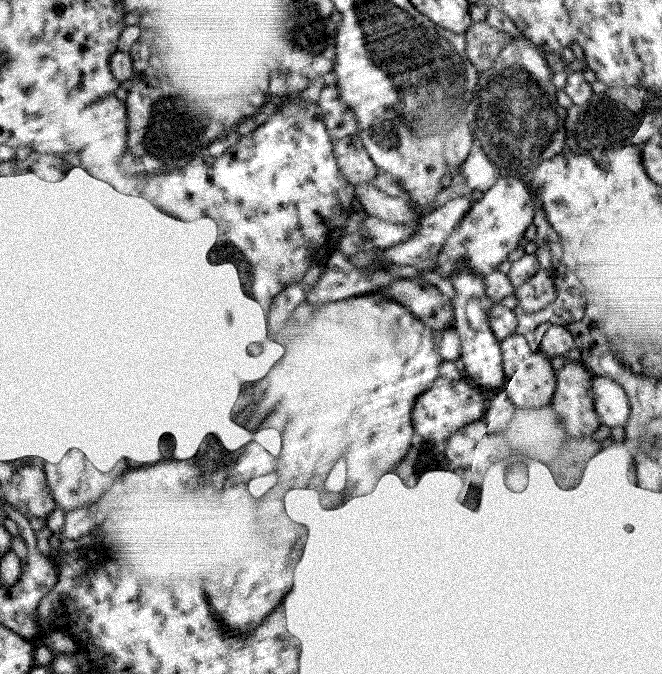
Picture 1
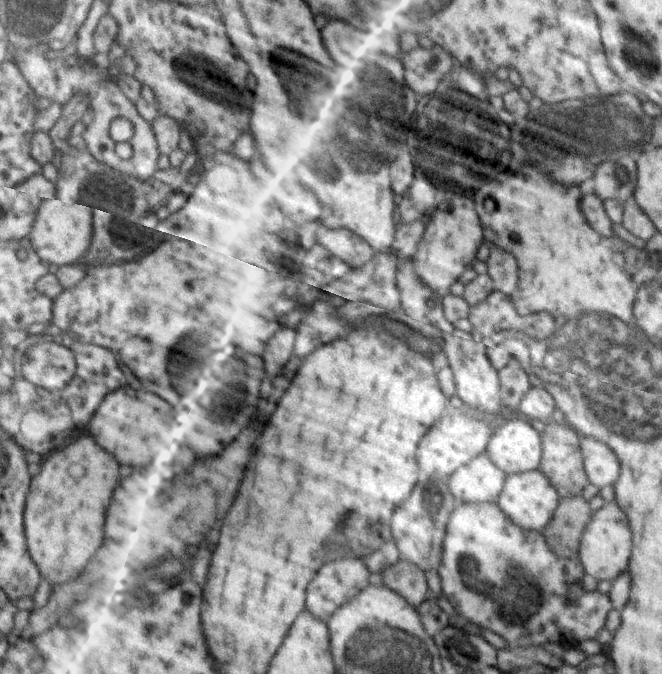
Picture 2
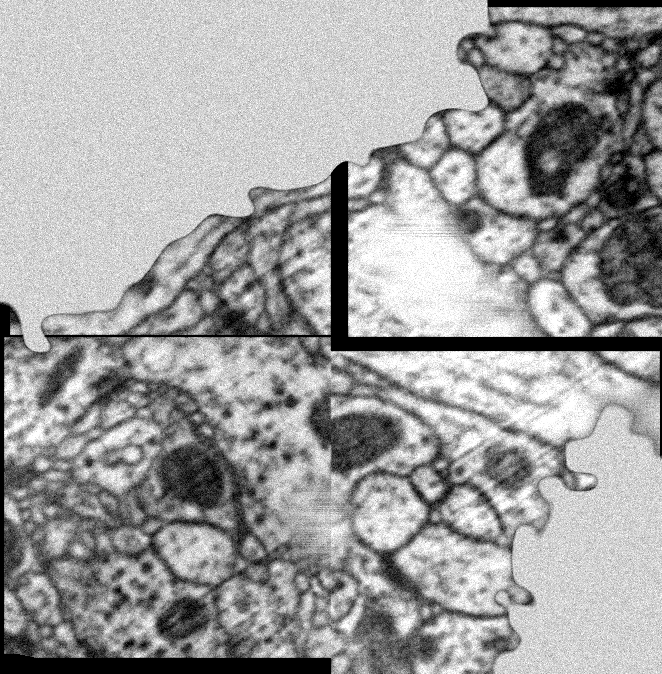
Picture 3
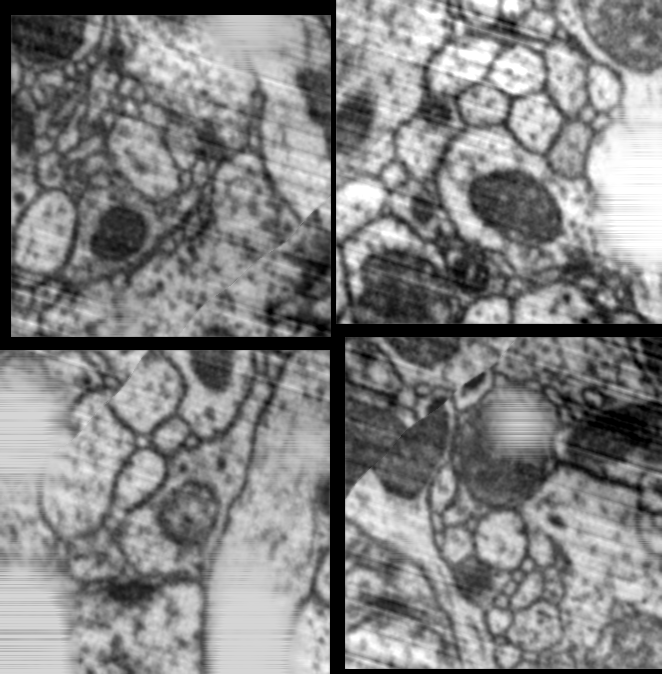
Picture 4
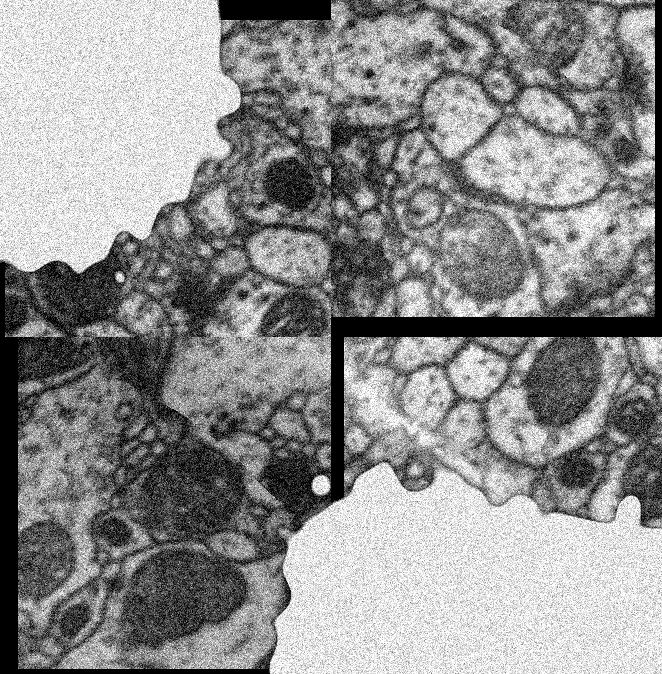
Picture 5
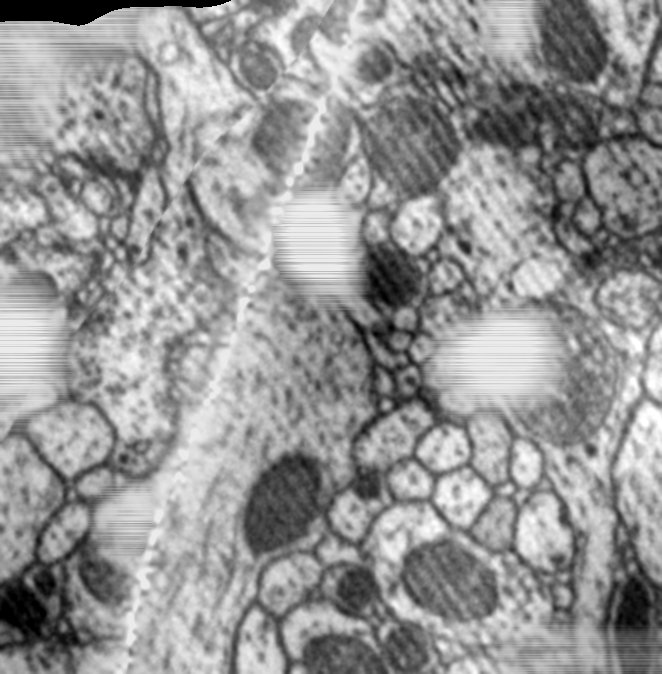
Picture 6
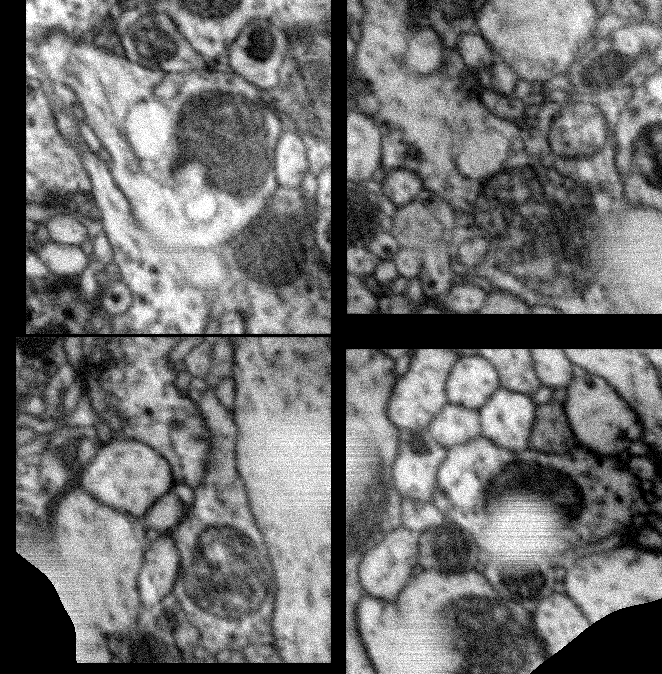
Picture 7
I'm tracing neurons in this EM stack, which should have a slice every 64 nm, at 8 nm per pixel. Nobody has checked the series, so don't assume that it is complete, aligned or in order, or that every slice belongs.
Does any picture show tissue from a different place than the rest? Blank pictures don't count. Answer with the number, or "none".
none

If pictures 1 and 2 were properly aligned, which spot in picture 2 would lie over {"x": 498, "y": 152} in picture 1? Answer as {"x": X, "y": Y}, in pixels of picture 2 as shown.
{"x": 444, "y": 177}

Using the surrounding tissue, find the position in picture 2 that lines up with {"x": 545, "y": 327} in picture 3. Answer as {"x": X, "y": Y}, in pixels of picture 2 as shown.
{"x": 323, "y": 570}

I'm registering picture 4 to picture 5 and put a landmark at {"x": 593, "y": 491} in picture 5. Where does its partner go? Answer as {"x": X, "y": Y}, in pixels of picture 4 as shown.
{"x": 400, "y": 222}

